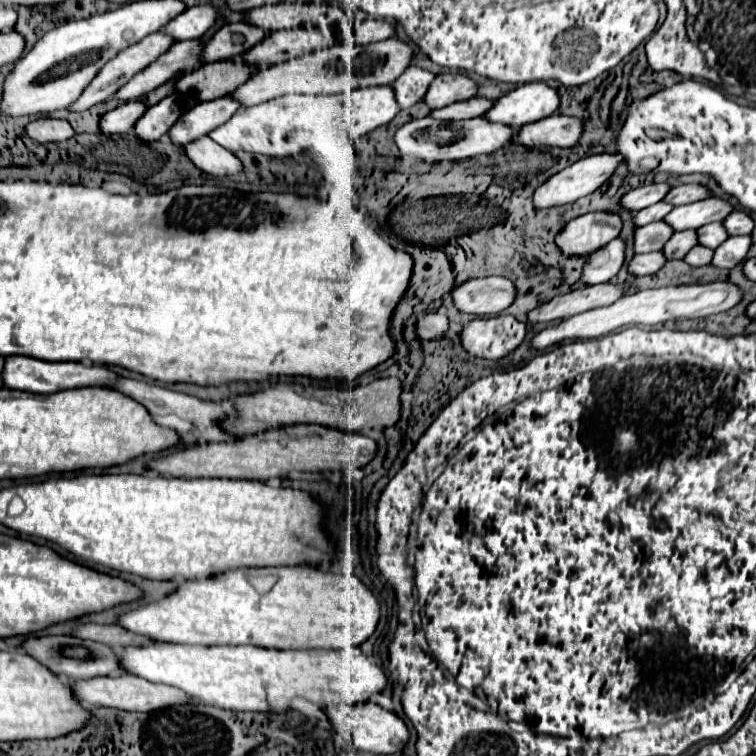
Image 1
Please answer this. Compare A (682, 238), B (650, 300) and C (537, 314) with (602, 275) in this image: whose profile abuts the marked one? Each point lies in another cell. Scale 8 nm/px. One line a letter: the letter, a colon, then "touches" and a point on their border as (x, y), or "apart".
A: apart
B: apart
C: touches (596, 284)

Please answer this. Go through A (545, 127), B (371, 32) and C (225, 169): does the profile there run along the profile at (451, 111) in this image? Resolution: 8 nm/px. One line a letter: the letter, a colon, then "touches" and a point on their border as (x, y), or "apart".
A: apart
B: apart
C: apart

